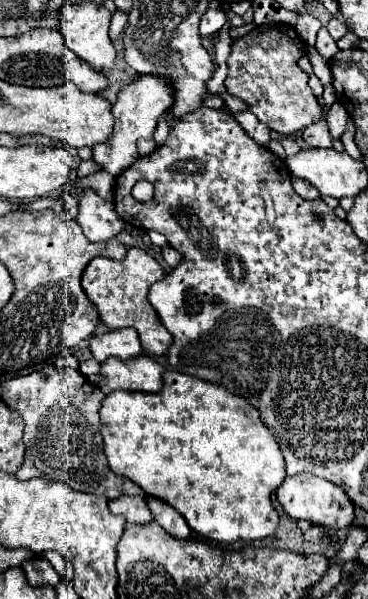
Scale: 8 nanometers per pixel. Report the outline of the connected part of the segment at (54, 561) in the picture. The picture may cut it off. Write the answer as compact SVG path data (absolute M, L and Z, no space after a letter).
M42 552L40 554L42 558L46 558L52 566L54 566L54 570L60 574L60 578L62 580L72 580L72 576L74 576L74 570L72 570L72 566L58 554L58 552Z

